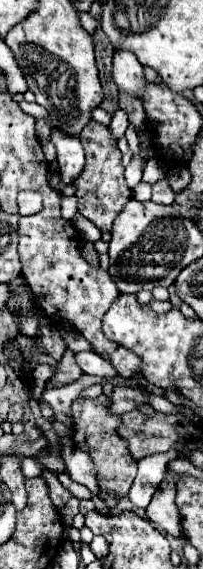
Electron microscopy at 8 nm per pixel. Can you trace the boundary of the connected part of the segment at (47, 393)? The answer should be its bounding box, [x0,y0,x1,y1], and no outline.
[40,374,100,426]

